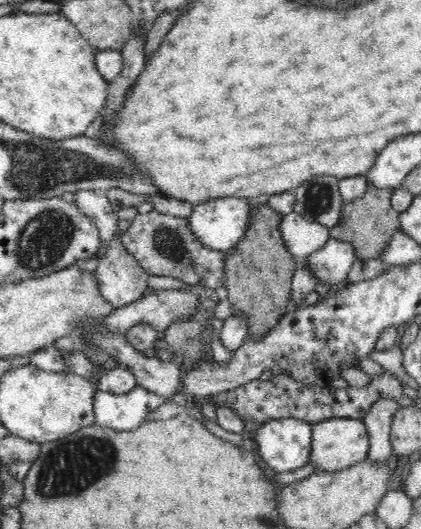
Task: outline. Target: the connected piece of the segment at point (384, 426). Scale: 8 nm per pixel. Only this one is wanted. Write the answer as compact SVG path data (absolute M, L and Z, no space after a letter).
M380 399L363 417L362 420L369 433L370 451L366 461L386 463L393 458L391 423L398 406L395 399Z

